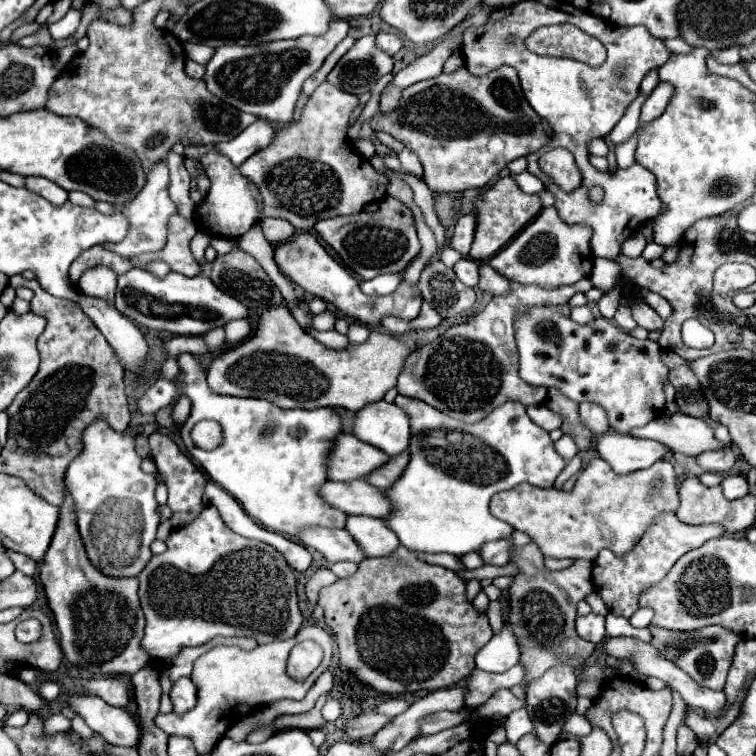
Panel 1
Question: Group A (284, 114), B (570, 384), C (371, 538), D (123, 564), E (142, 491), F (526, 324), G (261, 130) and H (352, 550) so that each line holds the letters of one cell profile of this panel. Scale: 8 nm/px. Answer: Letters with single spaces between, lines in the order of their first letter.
A
B F
C
D E
G
H

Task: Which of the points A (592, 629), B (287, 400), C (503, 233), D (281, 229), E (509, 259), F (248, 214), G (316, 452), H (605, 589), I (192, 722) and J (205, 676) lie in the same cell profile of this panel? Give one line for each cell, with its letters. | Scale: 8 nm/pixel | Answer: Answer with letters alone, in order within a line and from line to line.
A
B
C
D
E
F
G
H
I J

